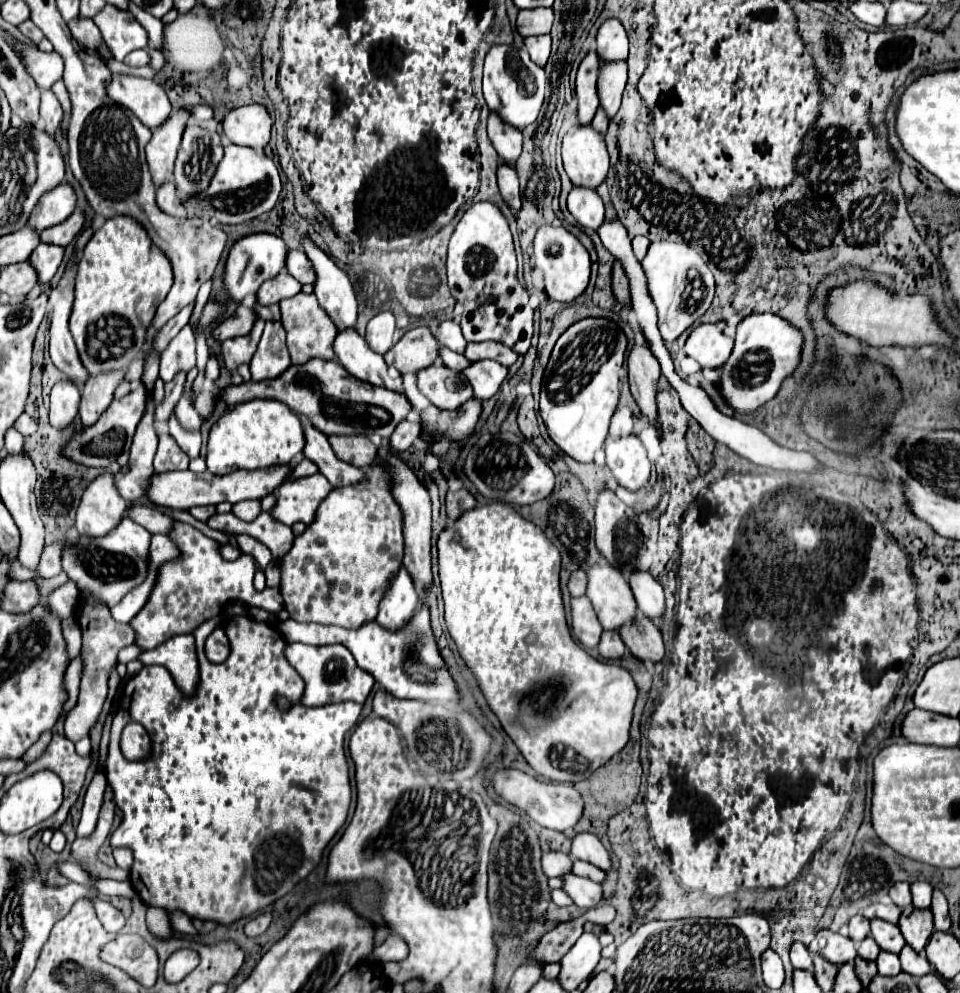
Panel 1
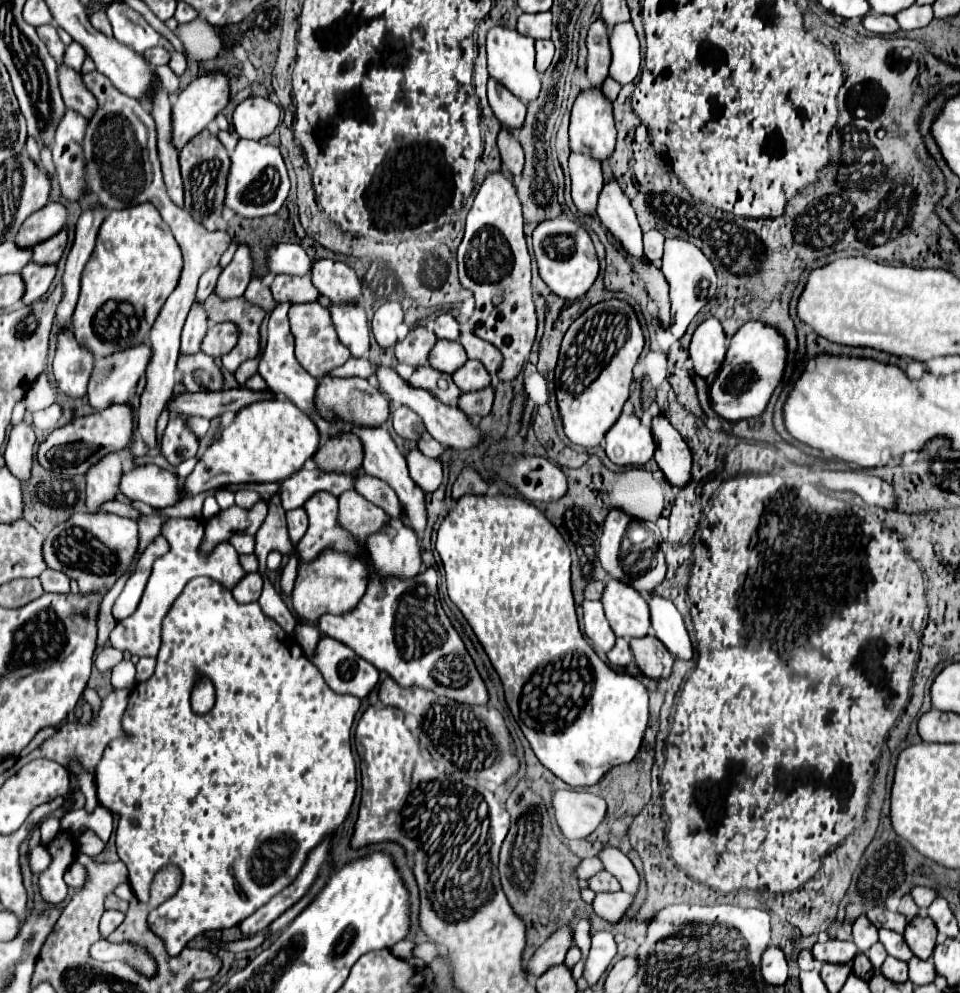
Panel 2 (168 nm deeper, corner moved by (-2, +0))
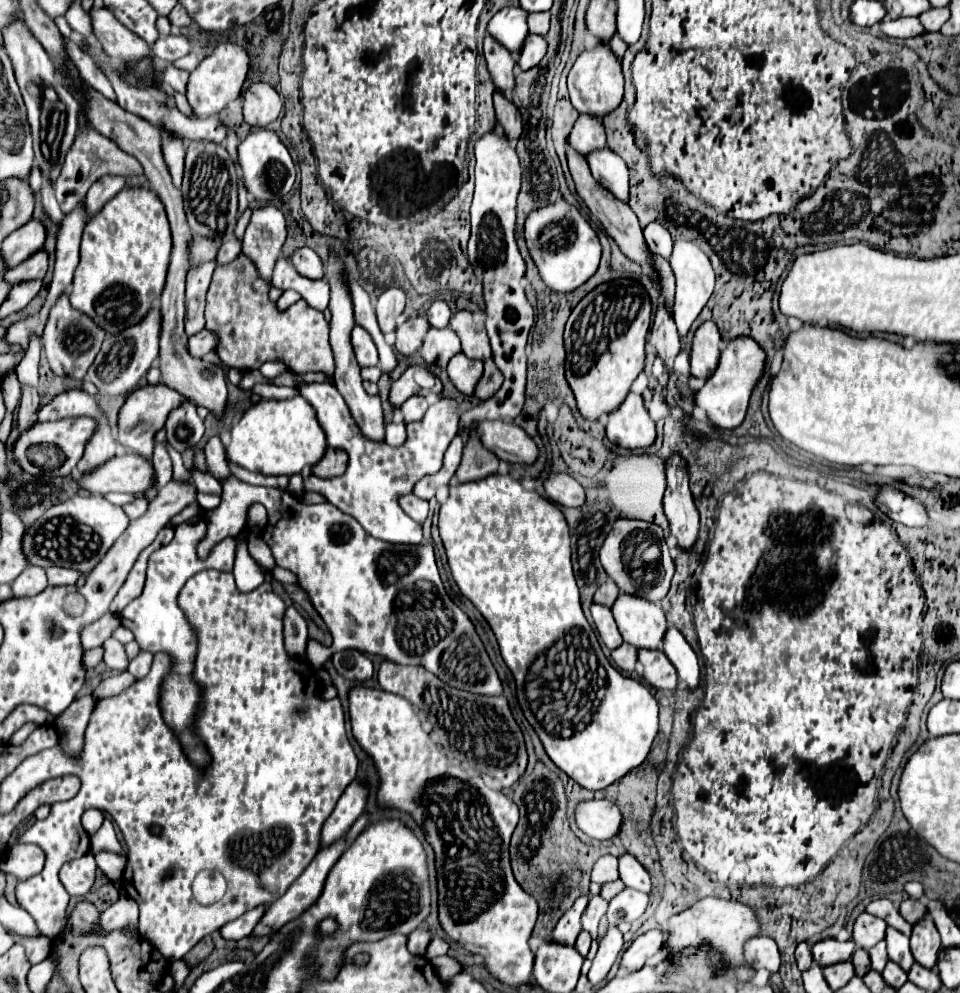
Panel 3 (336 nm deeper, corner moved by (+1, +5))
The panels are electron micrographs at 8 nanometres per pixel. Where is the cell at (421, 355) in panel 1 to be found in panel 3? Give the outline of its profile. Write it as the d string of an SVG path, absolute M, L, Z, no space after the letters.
M424 316L408 318L404 324L400 324L396 328L396 350L404 356L418 352L428 328L430 328L430 324Z

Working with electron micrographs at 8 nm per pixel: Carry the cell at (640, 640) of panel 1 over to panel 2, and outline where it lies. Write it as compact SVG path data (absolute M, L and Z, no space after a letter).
M645 635L641 639L631 639L631 651L633 651L635 663L647 677L653 677L653 679L669 677L673 657L671 653L667 653L667 649L663 649L663 643L657 637Z

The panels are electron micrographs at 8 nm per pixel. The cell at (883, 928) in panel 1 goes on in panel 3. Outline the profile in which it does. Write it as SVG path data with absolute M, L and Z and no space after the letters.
M894 928L886 930L886 944L888 944L888 956L892 962L896 962L904 972L908 972L914 964L914 958L910 954L908 938L902 932L896 932Z

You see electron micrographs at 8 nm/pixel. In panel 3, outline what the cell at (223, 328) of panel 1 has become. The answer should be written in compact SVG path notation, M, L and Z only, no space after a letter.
M202 330L202 332L198 332L196 336L192 336L188 340L186 348L188 348L190 356L202 358L204 354L208 354L216 348L216 336L212 336L212 332L208 332L208 330Z

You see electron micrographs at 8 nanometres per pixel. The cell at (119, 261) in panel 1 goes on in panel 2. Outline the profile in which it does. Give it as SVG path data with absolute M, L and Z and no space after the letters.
M151 203L135 205L121 211L109 211L99 229L97 245L93 249L89 265L81 275L81 295L73 313L73 333L77 343L89 349L93 357L107 357L145 343L159 309L179 283L181 269L181 249L171 235L171 229L167 229L167 223L161 219L159 211Z

